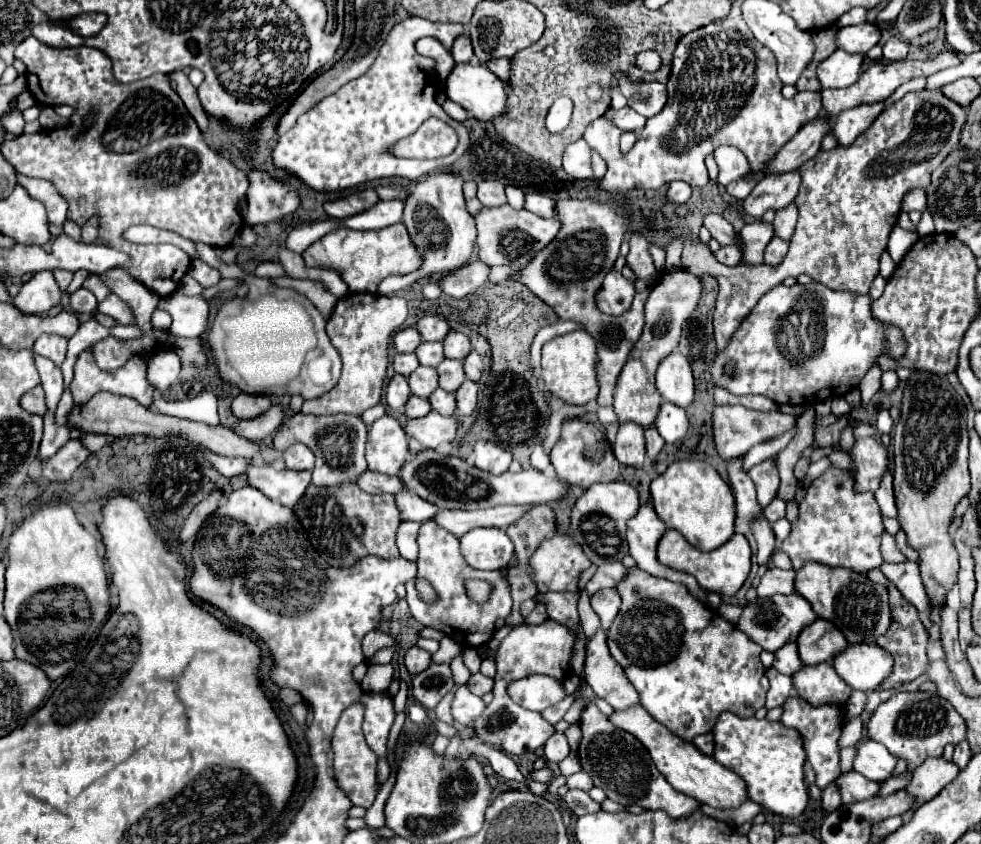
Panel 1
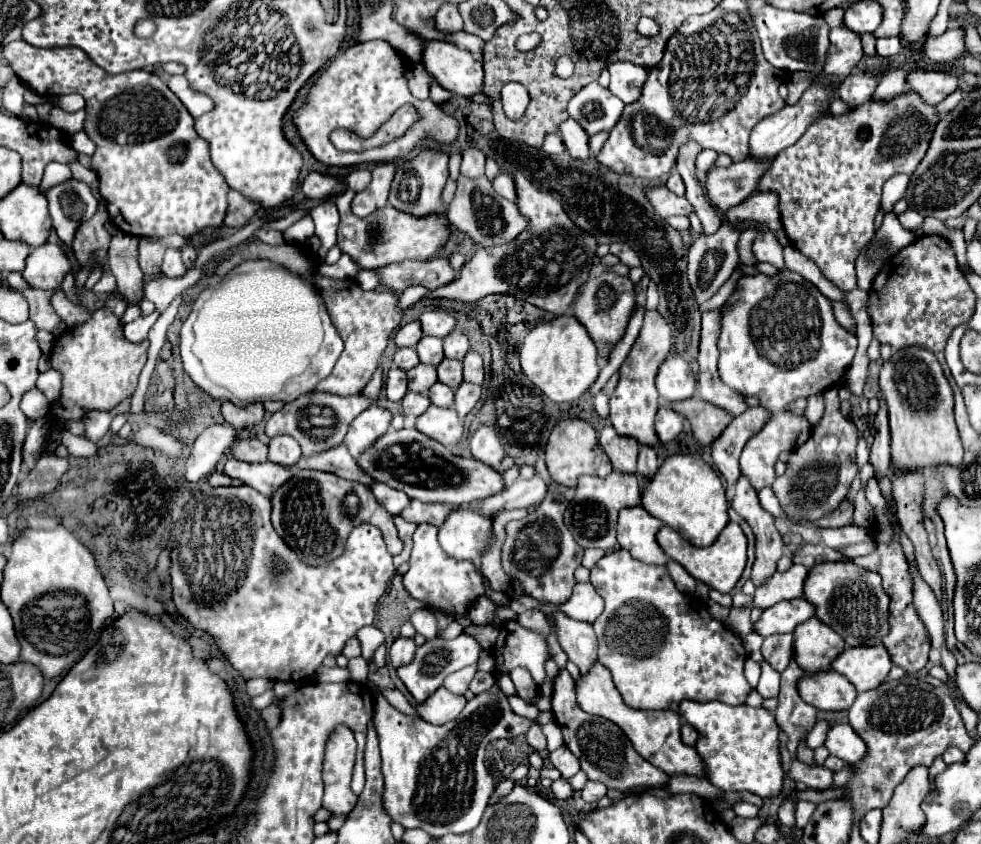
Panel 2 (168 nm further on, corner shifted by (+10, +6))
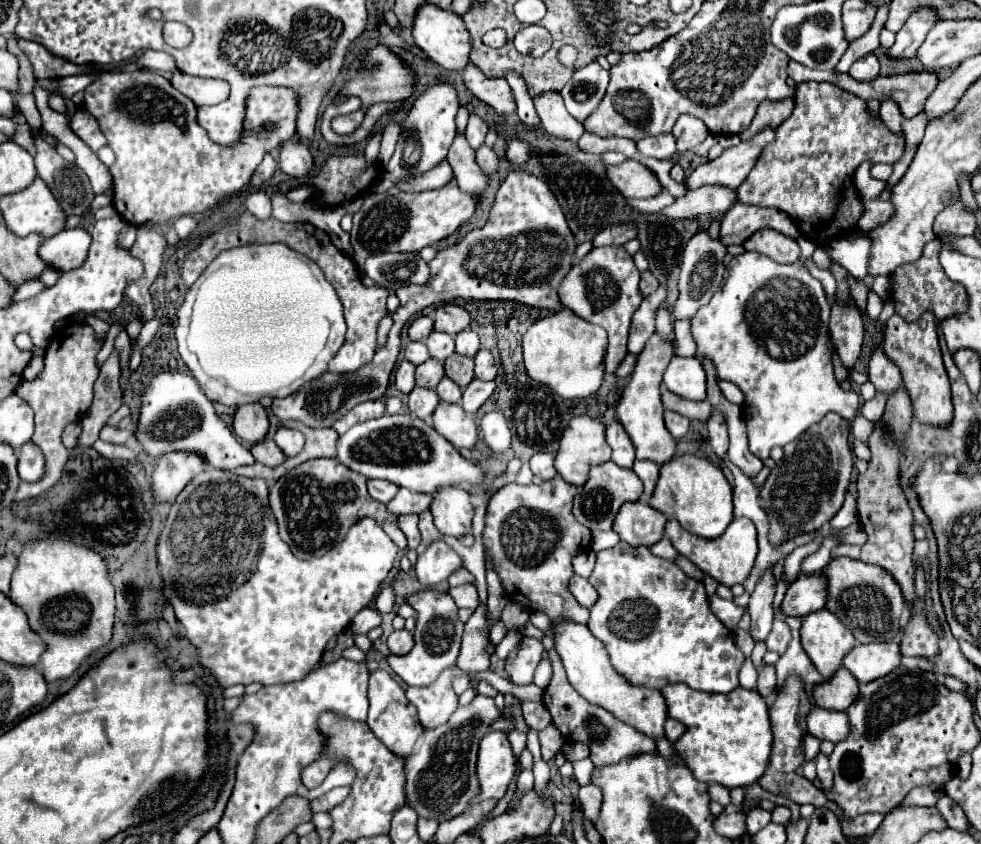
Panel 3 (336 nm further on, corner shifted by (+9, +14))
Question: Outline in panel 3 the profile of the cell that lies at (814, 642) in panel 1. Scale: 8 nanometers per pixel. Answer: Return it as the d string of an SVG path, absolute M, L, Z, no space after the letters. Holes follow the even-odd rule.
M828 609L814 611L802 619L802 647L824 679L842 665L842 657L854 647L854 635Z

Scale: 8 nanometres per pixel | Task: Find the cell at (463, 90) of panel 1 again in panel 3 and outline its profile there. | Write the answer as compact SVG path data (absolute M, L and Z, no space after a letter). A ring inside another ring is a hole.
M426 3L422 7L422 11L418 11L412 35L414 35L414 43L436 65L440 65L440 67L444 67L448 71L464 71L468 67L472 41L470 41L470 33L466 29L462 17L458 17L458 15L454 15L450 11L442 11L436 5L432 5L432 3Z

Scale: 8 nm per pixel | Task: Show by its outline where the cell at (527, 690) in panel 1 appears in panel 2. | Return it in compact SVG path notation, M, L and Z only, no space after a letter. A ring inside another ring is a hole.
M517 667L517 669L513 669L509 675L511 675L511 679L513 679L513 683L515 683L515 689L517 689L517 695L519 695L521 699L531 701L531 699L537 695L537 685L535 685L531 673L529 673L525 667Z

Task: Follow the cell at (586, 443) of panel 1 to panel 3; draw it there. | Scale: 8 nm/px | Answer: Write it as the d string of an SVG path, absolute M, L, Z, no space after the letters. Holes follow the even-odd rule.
M578 415L568 423L568 427L560 439L560 447L558 447L554 465L556 465L556 471L562 475L564 481L580 487L586 483L590 467L602 465L608 459L610 459L610 447L606 445L606 439L604 439L604 425L600 421L586 417L586 415Z

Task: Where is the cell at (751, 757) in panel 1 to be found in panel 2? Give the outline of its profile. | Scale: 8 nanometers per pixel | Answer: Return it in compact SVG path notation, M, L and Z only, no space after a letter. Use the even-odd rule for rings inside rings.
M681 701L679 715L691 727L695 727L695 731L699 733L695 749L705 765L705 775L707 775L709 783L713 783L721 791L749 791L763 799L771 799L771 797L779 795L779 791L783 787L785 771L783 771L781 759L779 759L779 729L777 729L773 713L769 713L763 707L749 707L749 705L729 707L719 701L709 701L709 703Z

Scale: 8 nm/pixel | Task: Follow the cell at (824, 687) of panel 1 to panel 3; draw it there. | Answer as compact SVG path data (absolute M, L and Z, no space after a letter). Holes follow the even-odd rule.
M840 667L834 677L814 685L812 695L816 705L822 709L846 711L858 695L858 681L846 667Z

